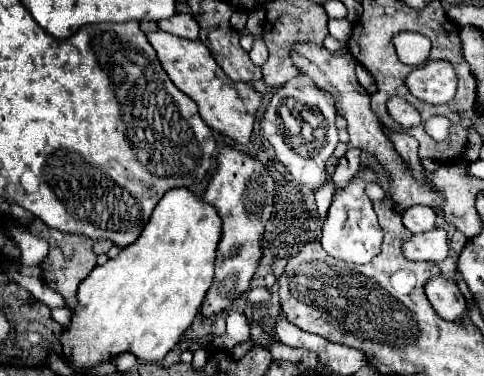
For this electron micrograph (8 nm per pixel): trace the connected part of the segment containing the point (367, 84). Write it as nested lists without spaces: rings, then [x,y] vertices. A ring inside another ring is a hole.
[[[357,64],[357,80],[359,80],[359,84],[369,92],[369,94],[375,94],[377,92],[377,84],[375,84],[375,80],[373,80],[373,76],[361,66],[361,64]]]

